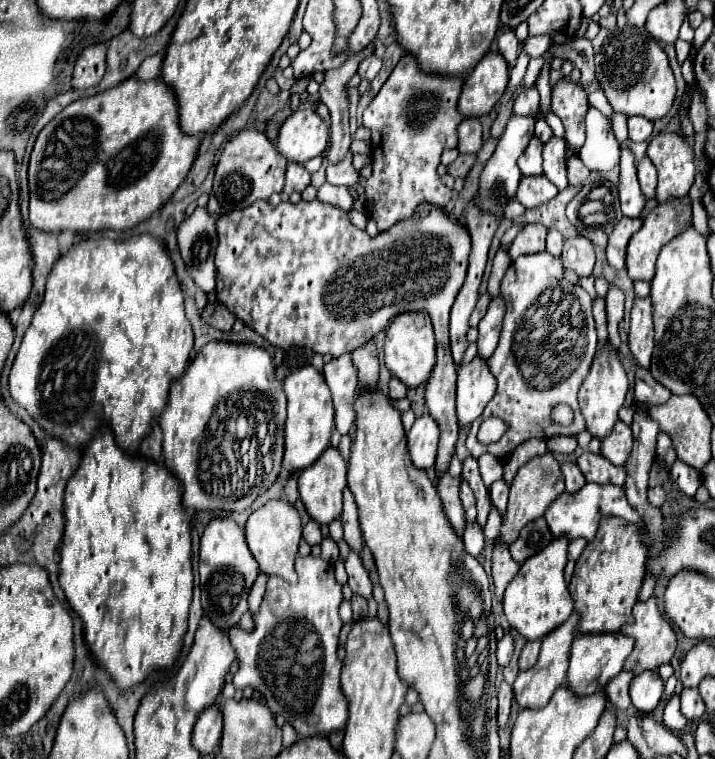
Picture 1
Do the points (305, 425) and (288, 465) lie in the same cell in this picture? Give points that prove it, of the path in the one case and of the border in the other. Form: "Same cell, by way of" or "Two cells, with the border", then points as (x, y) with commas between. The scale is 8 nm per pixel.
Same cell, by way of (301, 447)

